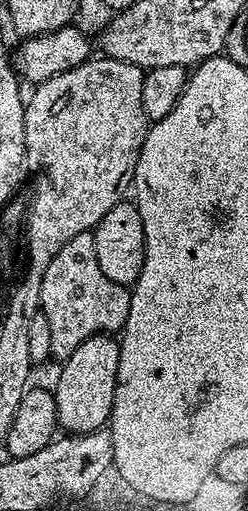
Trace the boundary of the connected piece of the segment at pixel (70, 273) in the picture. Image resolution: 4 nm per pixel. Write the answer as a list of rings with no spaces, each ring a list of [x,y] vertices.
[[[93,231],[71,237],[67,245],[51,257],[47,273],[43,273],[40,314],[47,317],[51,329],[51,356],[63,361],[83,345],[89,337],[120,332],[131,309],[130,288],[119,285],[99,269],[99,257],[95,257]]]

